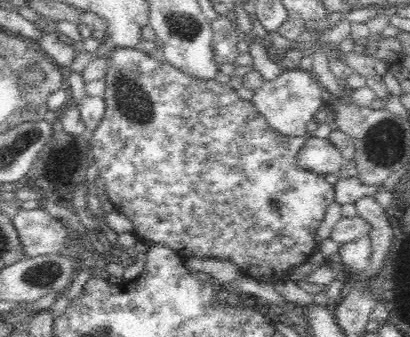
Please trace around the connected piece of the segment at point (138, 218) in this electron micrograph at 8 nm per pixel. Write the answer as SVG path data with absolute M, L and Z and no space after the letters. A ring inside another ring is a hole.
M116 47L111 53L108 52L104 82L106 113L90 140L90 154L94 154L95 166L100 178L104 179L106 199L113 204L113 210L132 221L132 233L138 241L148 246L164 244L179 254L182 260L190 256L231 261L238 267L240 274L258 282L270 283L276 288L280 283L286 282L286 271L308 260L308 256L313 252L318 226L326 214L326 208L335 201L335 196L333 186L326 182L324 176L306 171L297 164L298 154L307 142L305 137L282 135L272 129L262 114L255 110L252 102L240 99L230 84L222 85L214 79L194 78L165 60L158 61L150 57L138 48ZM274 202L281 202L281 209L274 209Z

